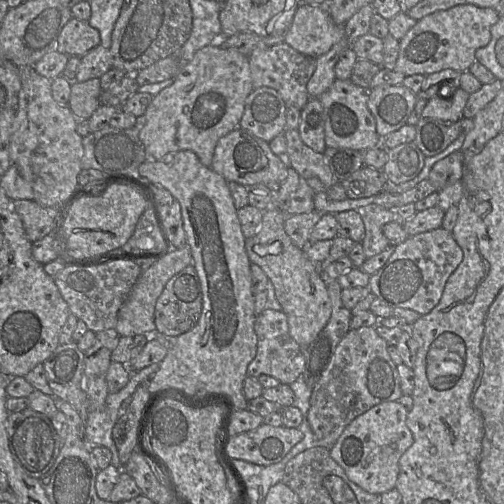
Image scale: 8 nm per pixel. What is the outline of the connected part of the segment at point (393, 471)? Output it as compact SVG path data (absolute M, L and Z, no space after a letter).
M399 401L377 404L357 416L329 450L347 477L365 491L381 495L396 488L399 460L412 445L413 435L406 424L408 409Z

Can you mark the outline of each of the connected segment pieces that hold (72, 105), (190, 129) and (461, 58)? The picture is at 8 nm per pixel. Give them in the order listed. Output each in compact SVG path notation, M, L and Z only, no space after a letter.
M100 79L70 82L72 85L68 107L78 119L88 120L101 105L99 98L103 90Z
M207 45L198 50L174 77L172 85L153 96L143 117L140 117L139 138L148 158L161 160L170 152L193 151L207 167L211 167L215 147L220 138L240 127L245 102L251 91L252 77L249 59L233 49Z
M471 4L456 5L429 14L418 20L399 40L399 55L394 70L405 76L427 76L444 69L466 72L476 61L476 50L490 42L491 27L499 19L494 8L481 8Z

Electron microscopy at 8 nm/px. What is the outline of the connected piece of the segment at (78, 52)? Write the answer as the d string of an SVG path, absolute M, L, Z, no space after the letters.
M71 18L63 27L57 44L57 51L68 56L83 56L101 44L99 31L87 21Z

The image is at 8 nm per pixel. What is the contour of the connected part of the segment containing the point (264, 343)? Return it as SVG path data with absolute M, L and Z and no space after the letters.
M266 308L256 316L254 331L257 336L257 352L248 366L247 376L258 378L260 375L269 375L280 383L288 385L296 381L304 372L305 358L301 346L289 334L288 321L284 312Z

